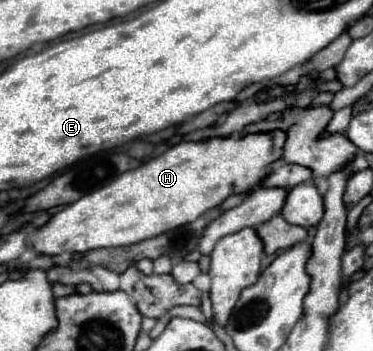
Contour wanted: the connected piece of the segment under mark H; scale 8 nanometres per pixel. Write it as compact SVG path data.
M256 133L256 135L246 135L246 137L214 137L210 141L200 141L200 143L196 143L196 141L182 141L182 143L174 145L172 149L168 149L166 153L162 153L162 155L146 161L144 165L140 165L140 167L136 167L136 169L132 169L128 173L122 173L120 177L116 177L116 181L112 181L112 183L108 183L108 185L104 185L104 187L100 187L100 189L96 189L96 191L80 197L78 201L74 201L70 205L66 205L62 211L54 213L48 223L44 223L44 225L36 227L32 233L28 233L26 241L28 241L28 245L32 247L32 251L36 255L50 255L50 257L54 257L54 255L60 255L60 253L88 253L92 249L102 249L102 247L130 247L130 245L136 245L140 241L158 237L158 235L162 235L166 231L172 231L176 227L196 221L204 211L218 207L226 197L230 197L234 193L246 193L246 191L256 189L262 183L262 179L268 175L270 167L276 163L276 157L280 157L280 149L282 147L284 147L284 133Z

